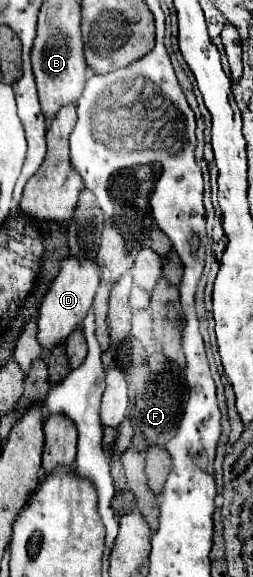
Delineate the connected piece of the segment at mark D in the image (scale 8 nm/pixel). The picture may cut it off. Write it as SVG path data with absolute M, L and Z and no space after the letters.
M75 258L63 260L57 278L49 286L49 290L41 302L41 308L39 308L37 340L43 350L53 350L55 346L61 346L67 340L67 336L83 322L85 314L89 312L89 308L93 304L93 296L95 296L97 286L99 286L99 274L97 274L95 264L91 264L87 260L81 262Z

